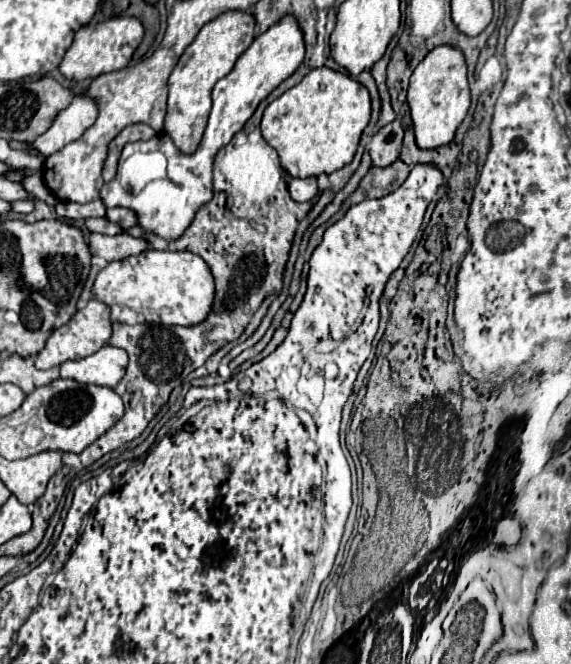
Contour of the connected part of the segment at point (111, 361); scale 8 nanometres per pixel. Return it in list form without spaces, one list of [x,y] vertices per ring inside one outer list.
[[[104,345],[100,351],[86,359],[66,361],[60,365],[62,379],[74,379],[78,383],[92,383],[102,387],[116,387],[124,377],[128,365],[128,355],[124,349]]]

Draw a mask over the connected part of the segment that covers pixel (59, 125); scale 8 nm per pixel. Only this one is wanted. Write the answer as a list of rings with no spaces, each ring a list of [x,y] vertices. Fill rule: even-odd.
[[[76,95],[72,105],[58,113],[52,127],[46,133],[36,137],[30,145],[20,143],[20,141],[10,141],[10,147],[12,149],[36,149],[38,153],[48,157],[50,153],[60,151],[64,145],[80,139],[82,133],[94,125],[96,115],[98,115],[98,109],[96,109],[94,99],[90,99],[88,95]]]

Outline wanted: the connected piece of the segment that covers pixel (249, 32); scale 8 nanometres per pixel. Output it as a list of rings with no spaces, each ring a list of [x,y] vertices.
[[[226,11],[214,21],[206,23],[196,35],[194,43],[188,45],[180,61],[168,79],[168,113],[164,119],[164,133],[174,141],[174,145],[182,153],[194,153],[198,147],[202,133],[206,129],[206,121],[212,107],[212,87],[218,79],[226,77],[236,59],[250,47],[254,41],[256,21],[246,11]]]

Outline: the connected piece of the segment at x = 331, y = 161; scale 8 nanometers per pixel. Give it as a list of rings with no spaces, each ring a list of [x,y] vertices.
[[[318,67],[266,107],[262,135],[278,151],[282,167],[292,177],[330,175],[352,161],[370,113],[370,93],[362,83],[346,73]]]

